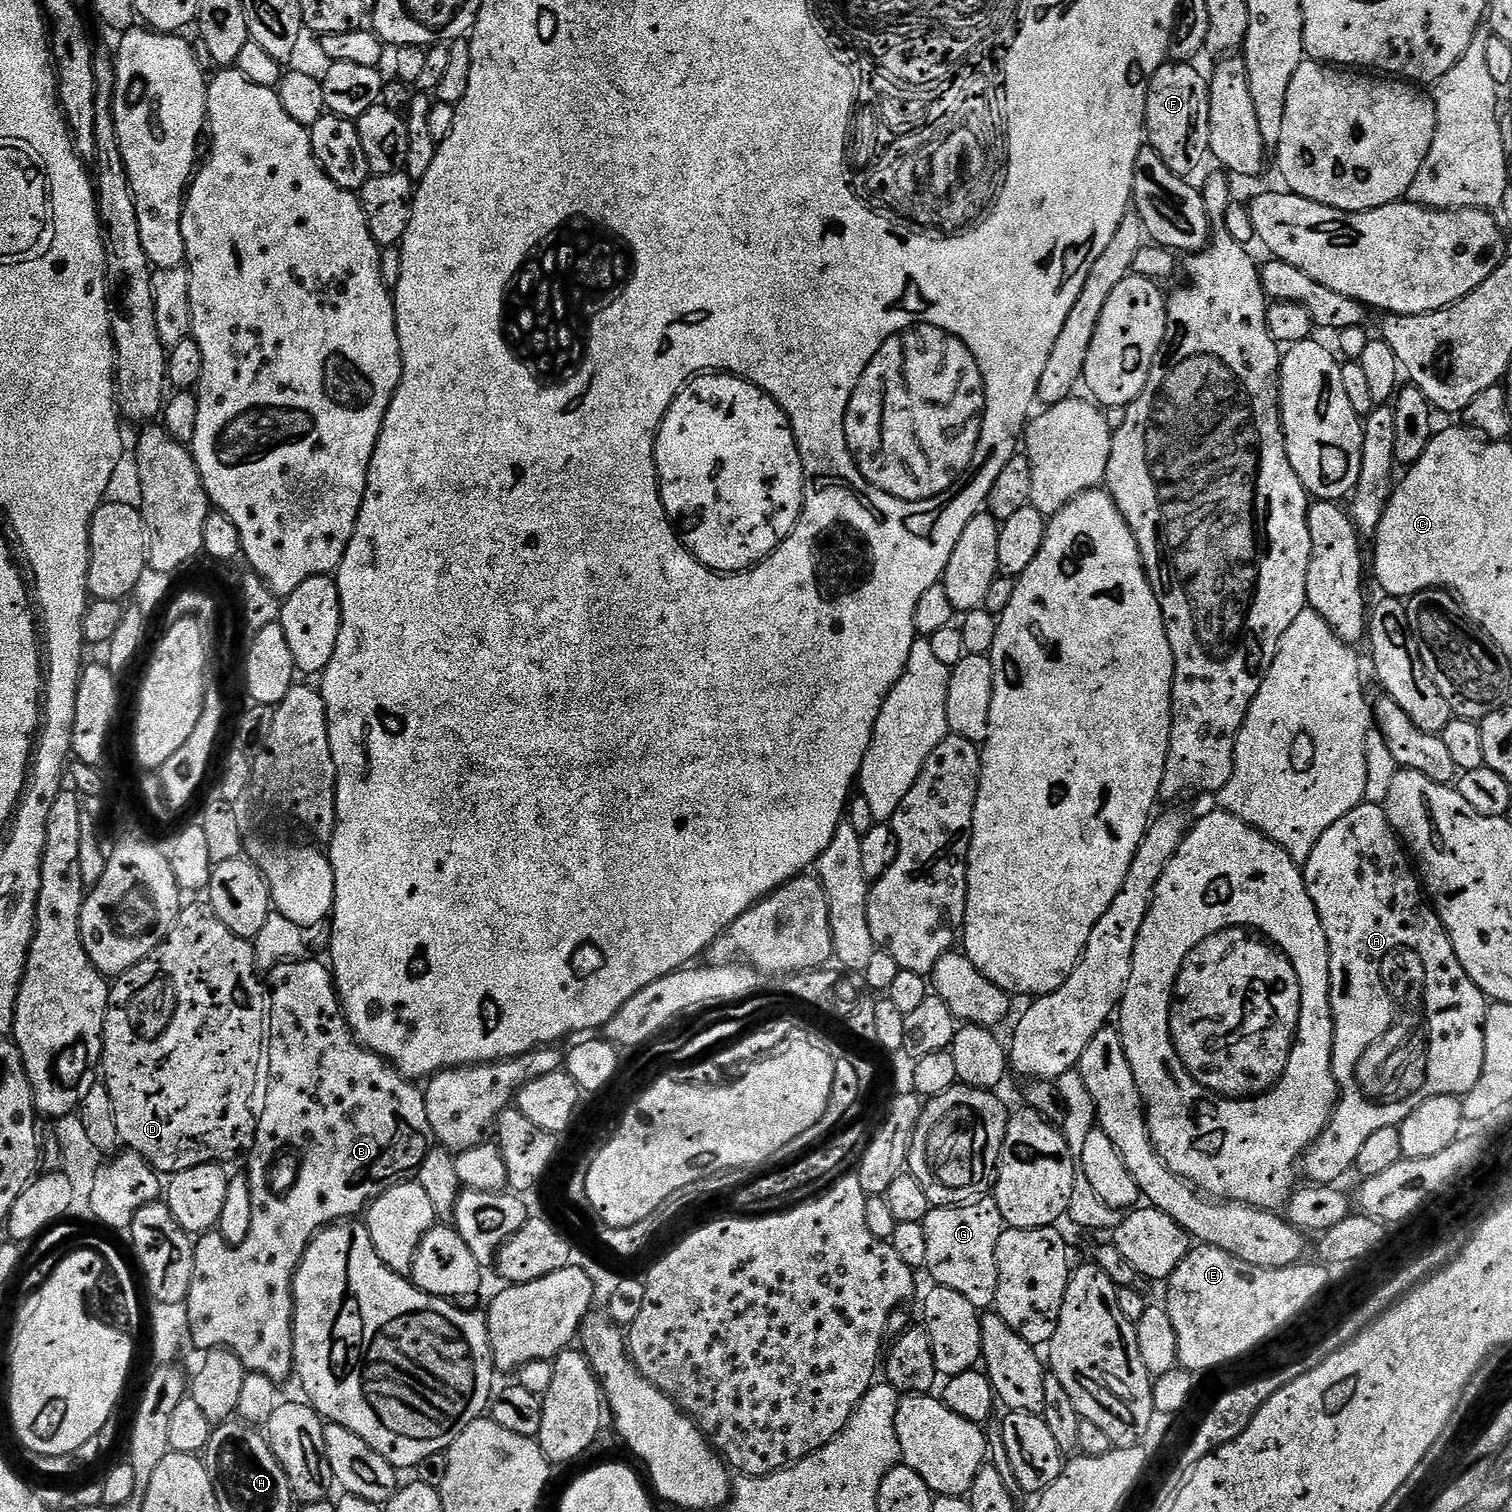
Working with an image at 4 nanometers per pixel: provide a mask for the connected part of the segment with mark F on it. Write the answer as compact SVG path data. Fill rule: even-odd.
M1166 62L1156 71L1148 87L1144 119L1147 143L1174 174L1185 178L1210 156L1209 81L1196 66L1192 62Z

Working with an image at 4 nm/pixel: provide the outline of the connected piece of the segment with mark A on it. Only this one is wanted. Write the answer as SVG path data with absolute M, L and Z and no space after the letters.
M1365 802L1354 810L1350 810L1350 814L1338 818L1338 822L1334 822L1334 826L1330 826L1330 830L1326 830L1326 834L1322 834L1322 838L1318 838L1318 846L1314 846L1314 850L1310 850L1310 858L1302 865L1306 890L1318 910L1318 918L1322 922L1322 930L1326 930L1326 942L1330 950L1330 1006L1334 1018L1332 1073L1338 1089L1338 1099L1336 1108L1332 1111L1332 1121L1302 1157L1303 1175L1305 1172L1312 1184L1332 1186L1340 1182L1347 1172L1351 1173L1355 1169L1356 1159L1359 1152L1362 1151L1363 1144L1374 1133L1378 1130L1397 1127L1410 1113L1418 1110L1418 1106L1422 1106L1422 1102L1435 1096L1458 1096L1461 1098L1467 1096L1470 1090L1474 1090L1474 1082L1478 1082L1478 1078L1482 1074L1484 1023L1490 1001L1484 995L1483 990L1472 981L1470 974L1466 974L1466 970L1462 970L1462 962L1458 962L1458 954L1454 954L1454 946L1442 926L1440 917L1436 915L1436 909L1426 899L1421 877L1414 871L1410 860L1410 865L1408 865L1407 859L1409 860L1409 857L1402 847L1402 841L1390 826L1383 807Z

